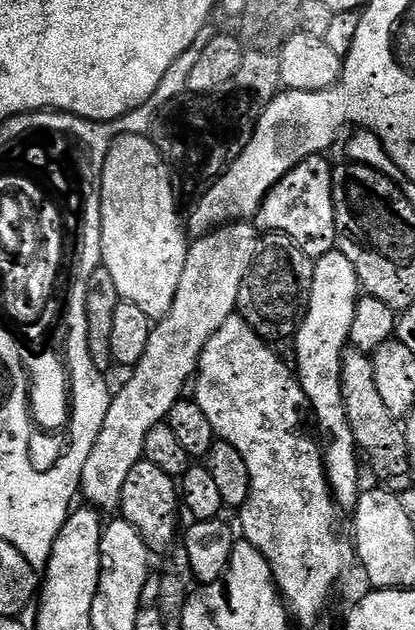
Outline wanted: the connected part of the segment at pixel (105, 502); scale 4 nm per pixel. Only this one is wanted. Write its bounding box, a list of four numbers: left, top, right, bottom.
[80,220,258,512]

